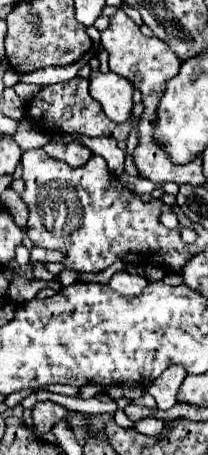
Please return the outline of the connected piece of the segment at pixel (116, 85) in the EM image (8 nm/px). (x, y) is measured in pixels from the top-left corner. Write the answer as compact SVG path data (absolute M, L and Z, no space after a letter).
M98 58L90 60L90 66L92 66L92 76L90 76L90 94L92 98L96 98L104 110L104 114L116 122L116 124L124 124L130 120L132 116L132 108L134 108L134 102L132 102L132 92L134 92L134 86L118 76L116 72L108 72L108 74L102 74L98 70Z

